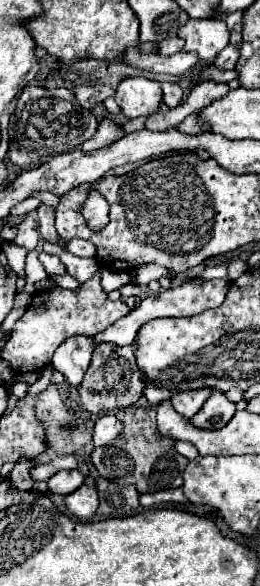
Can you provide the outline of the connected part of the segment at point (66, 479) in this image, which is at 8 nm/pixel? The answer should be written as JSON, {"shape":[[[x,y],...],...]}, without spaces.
{"shape":[[[61,470],[47,480],[47,488],[51,494],[67,496],[75,492],[83,484],[83,474],[79,470]]]}

